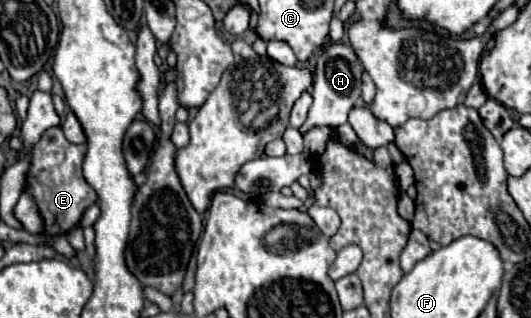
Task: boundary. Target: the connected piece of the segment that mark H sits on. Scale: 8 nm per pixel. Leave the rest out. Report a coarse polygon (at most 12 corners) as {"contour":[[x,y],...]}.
{"contour":[[329,43],[315,61],[313,105],[299,127],[347,123],[363,65],[351,45]]}

